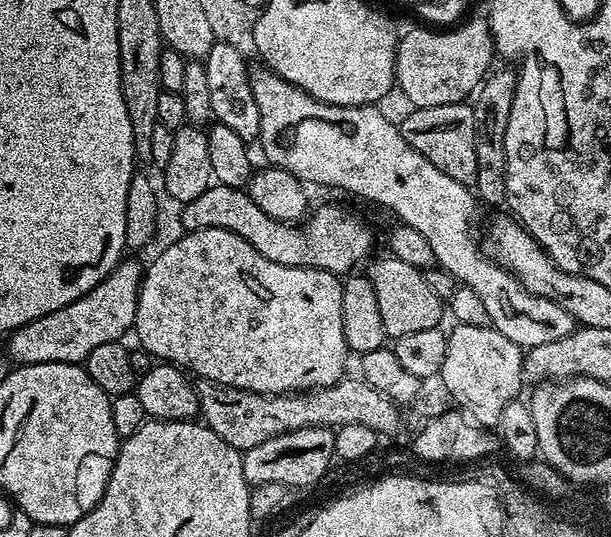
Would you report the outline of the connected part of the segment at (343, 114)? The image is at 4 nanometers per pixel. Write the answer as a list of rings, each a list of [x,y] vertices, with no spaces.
[[[259,70],[252,71],[254,101],[258,101],[258,113],[262,116],[258,147],[264,150],[264,155],[268,158],[265,160],[271,166],[286,169],[305,185],[317,183],[320,187],[337,187],[340,191],[349,191],[368,203],[377,203],[378,206],[393,211],[403,226],[418,229],[418,233],[426,237],[426,245],[430,245],[436,263],[451,273],[457,284],[474,289],[486,309],[489,324],[498,333],[510,337],[510,341],[514,341],[522,349],[546,345],[546,341],[558,341],[558,337],[566,337],[577,329],[575,317],[562,309],[562,305],[530,293],[515,275],[511,275],[504,267],[499,267],[485,254],[481,240],[479,243],[472,232],[476,227],[478,199],[470,190],[469,184],[454,181],[454,177],[446,177],[442,169],[430,165],[430,161],[426,161],[426,157],[422,157],[422,153],[418,153],[418,149],[414,149],[410,141],[402,137],[399,126],[395,122],[391,123],[379,111],[379,106],[343,107],[323,103],[310,97],[302,89],[290,85],[274,72]]]

